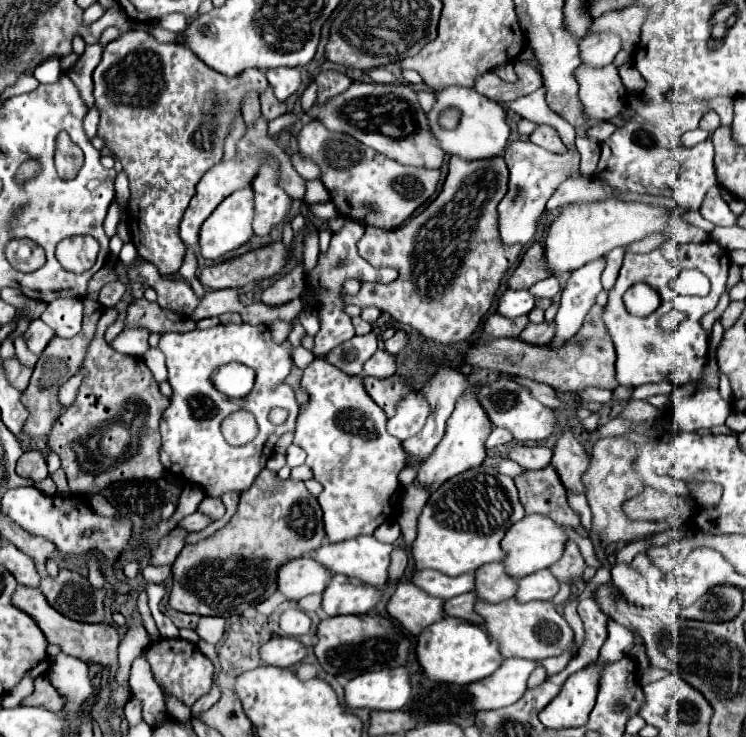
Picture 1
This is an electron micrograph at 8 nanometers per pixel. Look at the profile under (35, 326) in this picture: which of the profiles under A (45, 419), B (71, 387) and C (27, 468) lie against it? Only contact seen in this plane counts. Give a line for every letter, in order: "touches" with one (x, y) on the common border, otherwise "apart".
A: touches (46, 346)
B: apart
C: apart

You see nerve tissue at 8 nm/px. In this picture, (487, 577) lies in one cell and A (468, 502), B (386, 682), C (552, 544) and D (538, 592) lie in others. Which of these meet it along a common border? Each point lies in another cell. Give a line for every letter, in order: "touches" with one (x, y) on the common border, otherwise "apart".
A: touches (487, 563)
B: apart
C: touches (508, 572)
D: touches (516, 590)

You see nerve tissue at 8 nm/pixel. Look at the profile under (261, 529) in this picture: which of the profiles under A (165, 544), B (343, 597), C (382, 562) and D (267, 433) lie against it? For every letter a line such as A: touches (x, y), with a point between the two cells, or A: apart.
A: touches (178, 554)
B: apart
C: touches (316, 548)
D: touches (253, 481)

